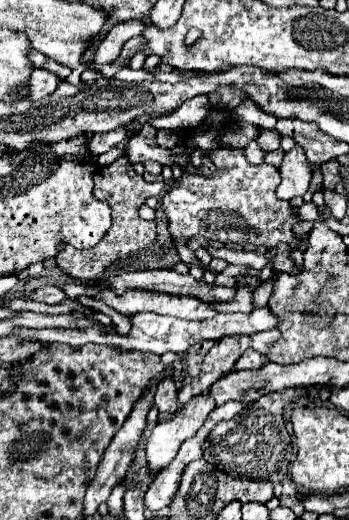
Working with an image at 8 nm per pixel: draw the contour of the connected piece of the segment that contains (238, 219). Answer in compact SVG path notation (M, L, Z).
M219 148L211 154L217 166L211 178L199 174L183 174L181 180L163 196L163 210L169 218L169 230L177 244L179 256L187 266L201 266L195 252L187 242L195 236L207 240L217 240L221 244L253 244L273 248L281 242L289 244L289 250L297 250L307 236L297 236L293 226L301 220L297 218L297 208L289 200L279 200L276 196L281 177L279 170L269 164L249 164L241 148Z

